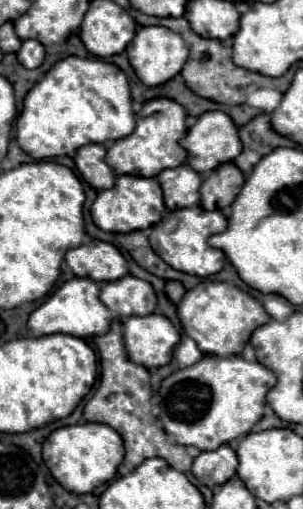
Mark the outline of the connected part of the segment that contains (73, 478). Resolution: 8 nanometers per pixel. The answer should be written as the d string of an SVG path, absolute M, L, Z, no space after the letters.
M77 423L71 427L61 427L57 431L53 431L47 441L43 443L43 461L49 467L51 475L67 489L73 493L91 493L93 489L105 485L107 481L111 481L117 475L117 467L121 465L125 455L123 449L123 439L117 431L113 431L113 427L103 425L103 423Z

